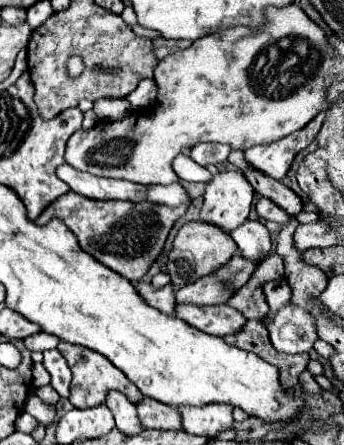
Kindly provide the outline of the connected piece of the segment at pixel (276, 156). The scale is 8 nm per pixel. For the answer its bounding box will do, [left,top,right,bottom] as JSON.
[245,113,325,181]

